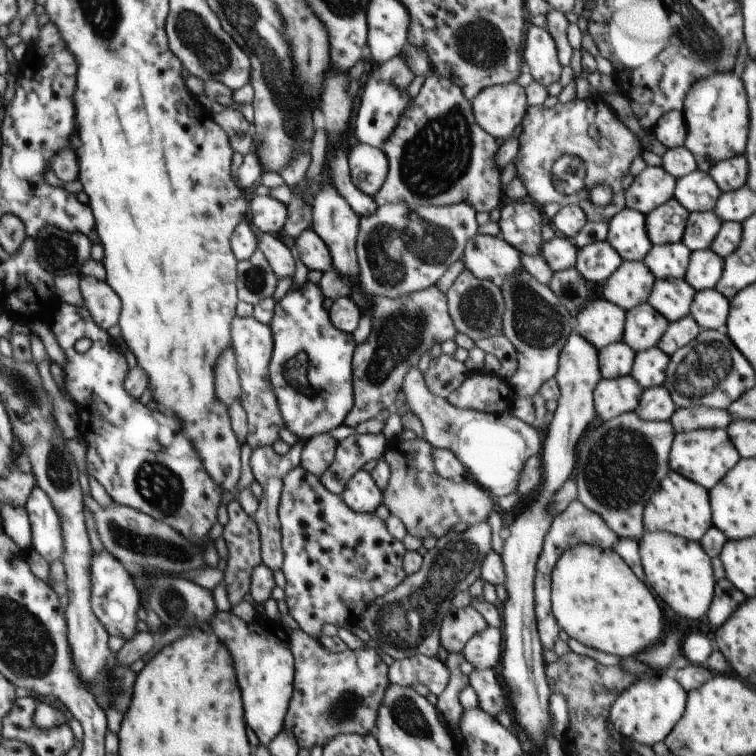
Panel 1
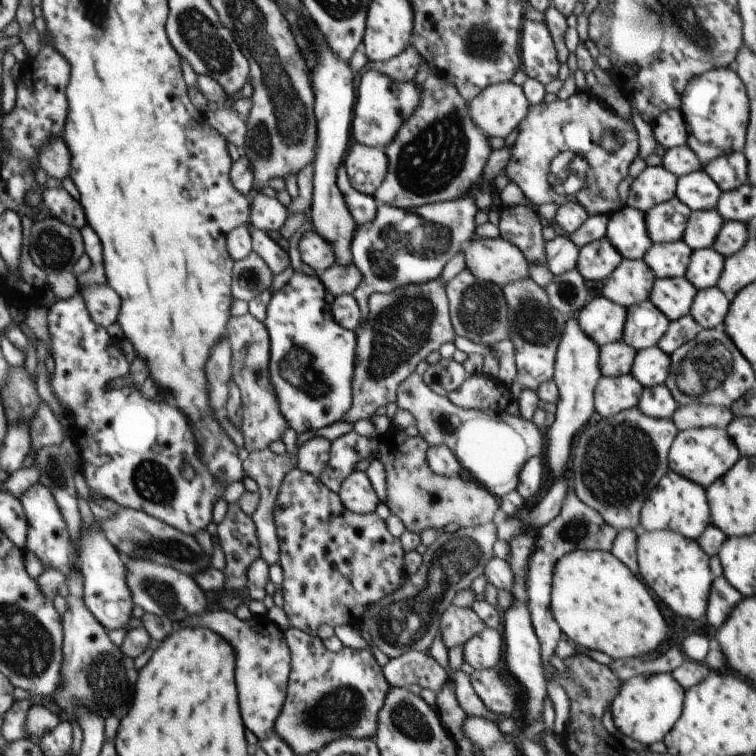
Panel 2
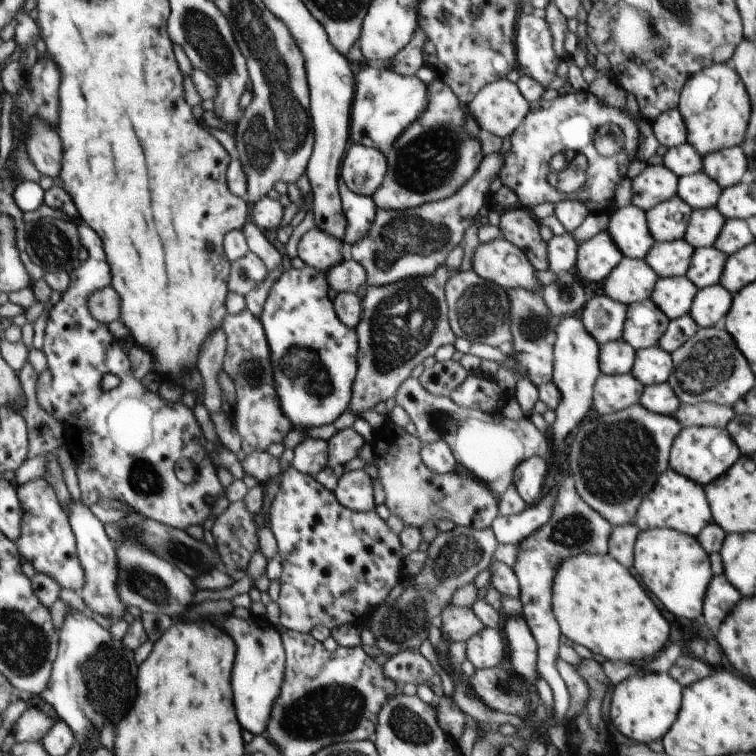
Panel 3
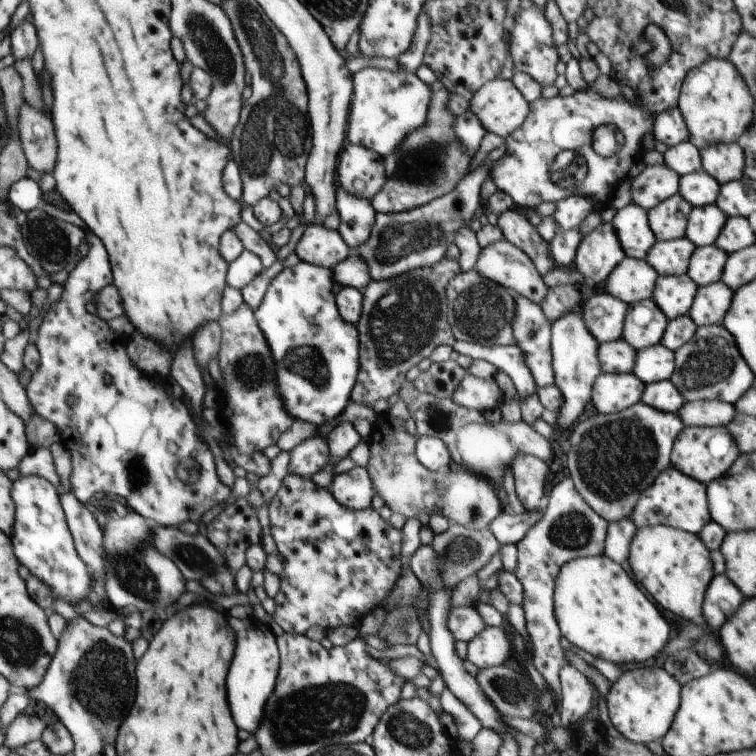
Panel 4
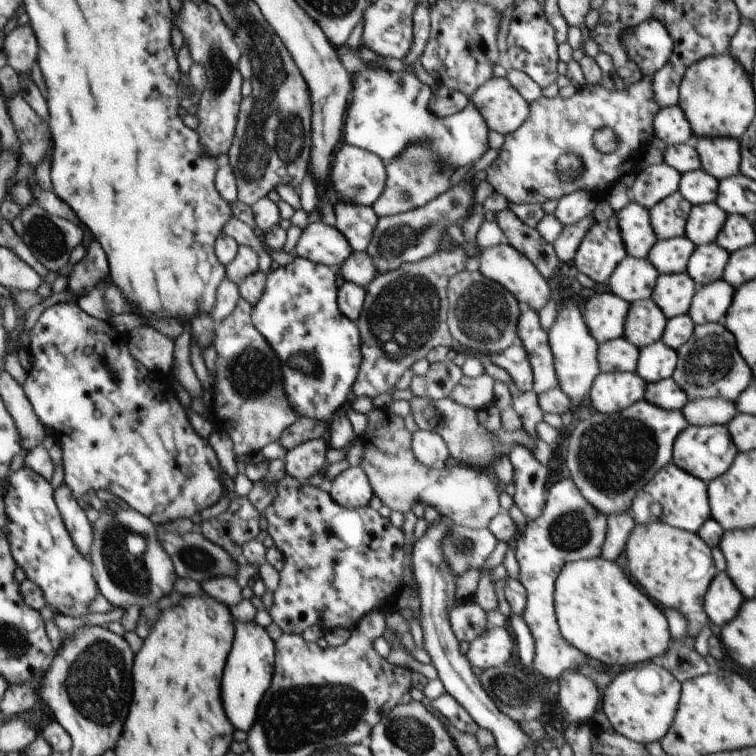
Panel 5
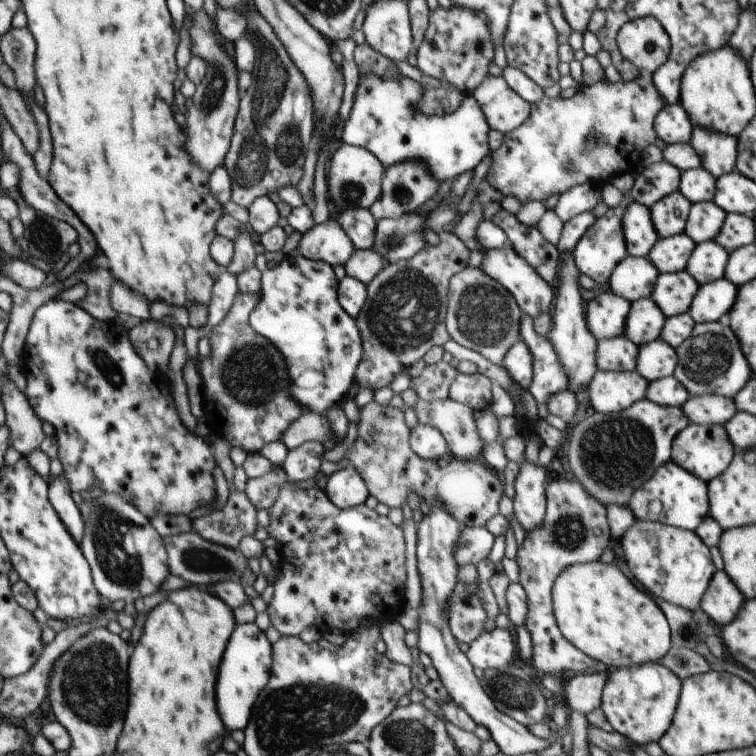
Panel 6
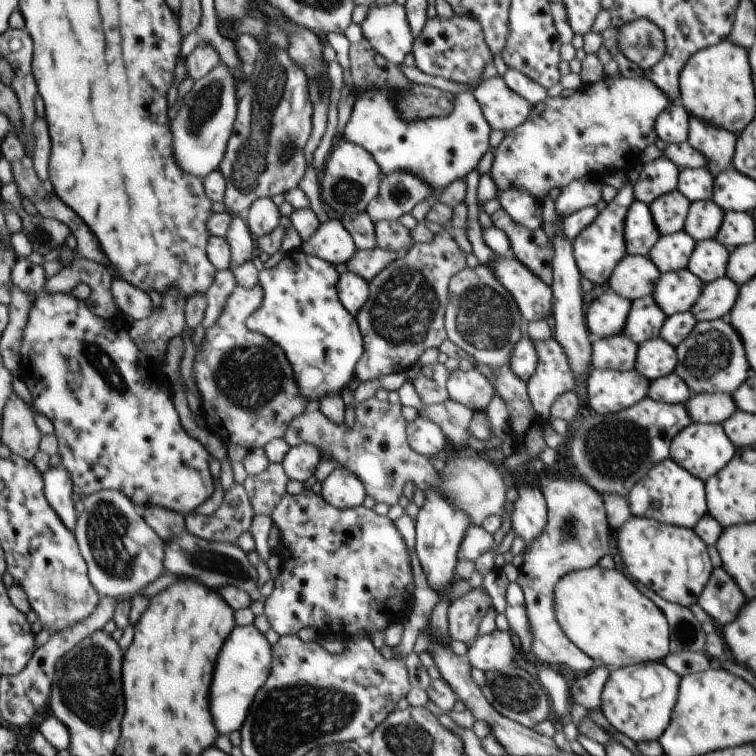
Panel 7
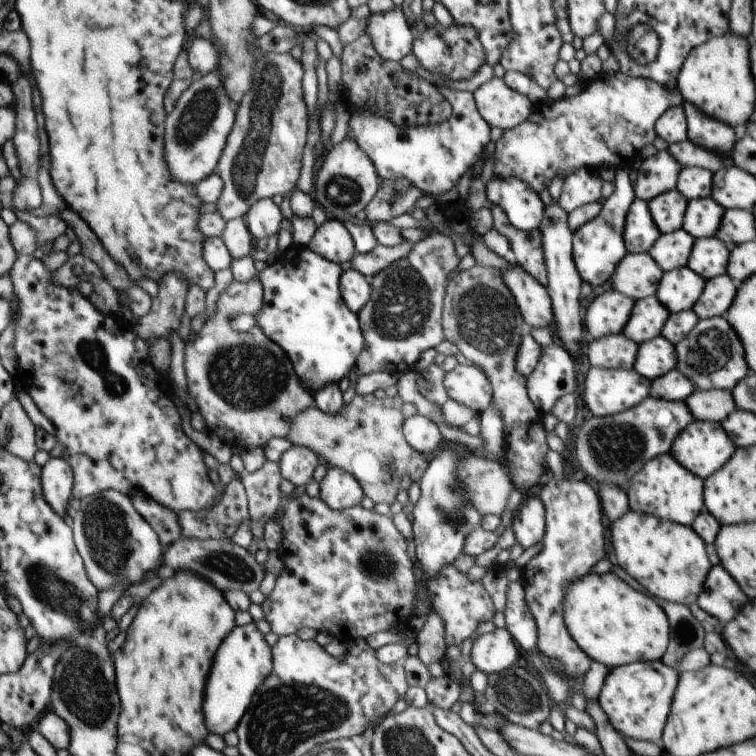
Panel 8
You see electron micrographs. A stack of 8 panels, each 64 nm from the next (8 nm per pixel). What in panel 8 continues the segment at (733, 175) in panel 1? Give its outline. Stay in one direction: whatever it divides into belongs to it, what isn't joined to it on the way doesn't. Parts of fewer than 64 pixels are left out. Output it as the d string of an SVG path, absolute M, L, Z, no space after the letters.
M683 101L680 106L686 116L687 140L721 156L727 156L735 146L733 128L706 116L689 102Z

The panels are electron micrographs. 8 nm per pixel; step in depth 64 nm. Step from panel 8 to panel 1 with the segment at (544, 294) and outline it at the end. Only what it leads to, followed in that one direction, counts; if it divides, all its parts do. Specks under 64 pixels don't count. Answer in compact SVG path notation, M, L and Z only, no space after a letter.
M477 233L462 250L463 268L479 280L499 281L522 270L520 252L508 241Z

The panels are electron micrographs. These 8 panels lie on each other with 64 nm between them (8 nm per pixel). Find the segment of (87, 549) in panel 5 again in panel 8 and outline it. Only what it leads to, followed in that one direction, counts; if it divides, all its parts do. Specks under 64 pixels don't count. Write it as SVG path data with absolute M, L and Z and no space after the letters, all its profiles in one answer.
M63 456L51 458L42 467L42 488L47 503L61 517L71 522L69 500L74 490L74 469Z

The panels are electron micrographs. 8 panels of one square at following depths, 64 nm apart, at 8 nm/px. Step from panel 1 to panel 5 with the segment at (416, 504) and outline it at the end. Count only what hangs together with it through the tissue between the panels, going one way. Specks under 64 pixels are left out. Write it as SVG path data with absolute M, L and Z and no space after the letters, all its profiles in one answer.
M372 407L371 412L367 412L365 418L367 426L365 426L365 432L363 432L360 438L363 452L361 452L359 467L370 478L374 494L379 498L382 505L388 506L391 511L405 514L414 503L419 502L423 507L429 506L434 508L445 520L452 524L472 529L485 529L489 526L490 520L494 518L497 510L499 510L499 506L497 506L499 490L497 490L497 482L487 472L453 462L449 462L441 470L427 468L426 465L419 464L417 457L411 454L411 448L407 444L407 440L411 440L411 436L409 436L409 432L405 429L403 418L393 414L390 407Z

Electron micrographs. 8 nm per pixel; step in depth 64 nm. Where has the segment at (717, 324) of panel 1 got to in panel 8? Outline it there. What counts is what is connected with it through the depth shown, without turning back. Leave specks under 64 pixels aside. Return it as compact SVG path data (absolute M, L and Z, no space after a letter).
M724 273L704 282L700 296L690 309L698 319L724 316L733 301L737 285Z

